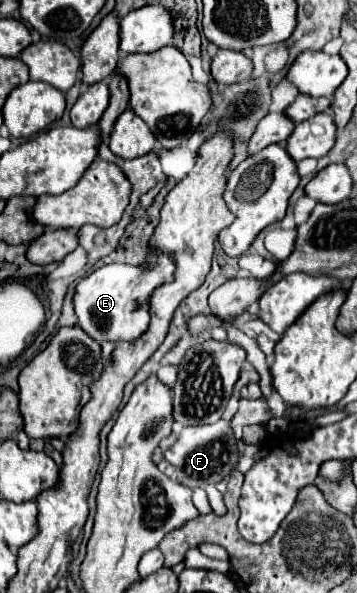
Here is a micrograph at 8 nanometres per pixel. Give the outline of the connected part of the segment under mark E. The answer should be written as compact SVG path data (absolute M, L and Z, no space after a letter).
M170 254L158 256L154 266L126 266L108 264L88 278L80 280L74 294L74 310L78 326L96 342L134 342L150 324L150 296L166 282L174 280L176 262Z

